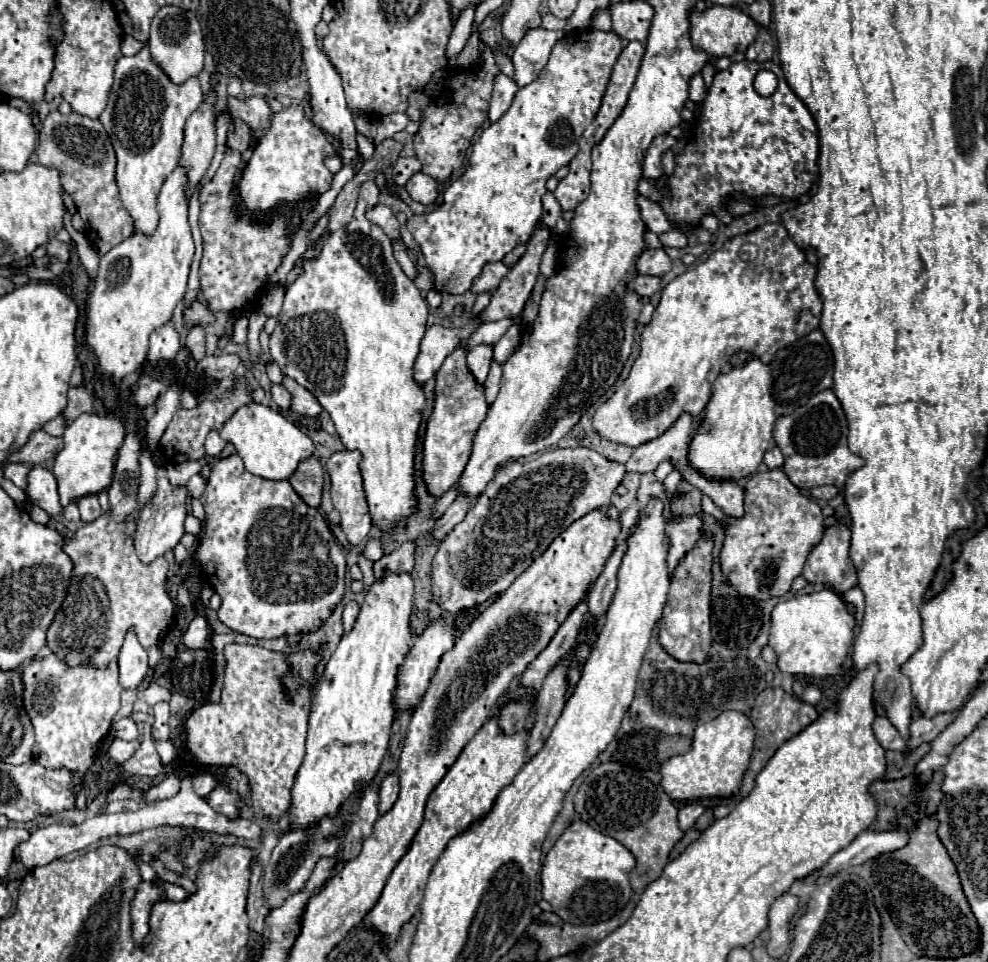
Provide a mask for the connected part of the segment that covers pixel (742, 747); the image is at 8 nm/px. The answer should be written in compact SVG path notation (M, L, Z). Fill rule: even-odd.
M721 712L715 720L697 726L693 748L687 754L673 756L661 766L661 786L675 802L691 802L699 798L733 798L739 794L741 780L749 768L755 730L743 712Z

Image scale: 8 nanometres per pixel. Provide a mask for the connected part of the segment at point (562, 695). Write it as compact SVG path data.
M567 656L559 660L559 664L555 664L555 668L547 674L547 680L543 680L543 688L537 700L539 714L527 744L529 756L535 756L543 748L547 736L551 734L551 728L561 716L565 700L567 700Z

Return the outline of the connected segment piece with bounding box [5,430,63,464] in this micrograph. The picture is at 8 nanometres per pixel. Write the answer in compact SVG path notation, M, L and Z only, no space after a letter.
M35 430L29 436L29 440L27 440L25 446L21 446L15 452L11 452L11 456L5 460L5 464L11 464L11 462L41 464L47 458L53 458L61 448L63 448L63 440L61 438L49 440L49 434L45 430Z

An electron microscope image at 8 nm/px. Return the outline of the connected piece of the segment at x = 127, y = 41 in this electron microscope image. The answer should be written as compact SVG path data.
M125 36L121 42L121 50L125 56L135 56L141 48L143 48L143 44L139 40L135 40L133 36Z

